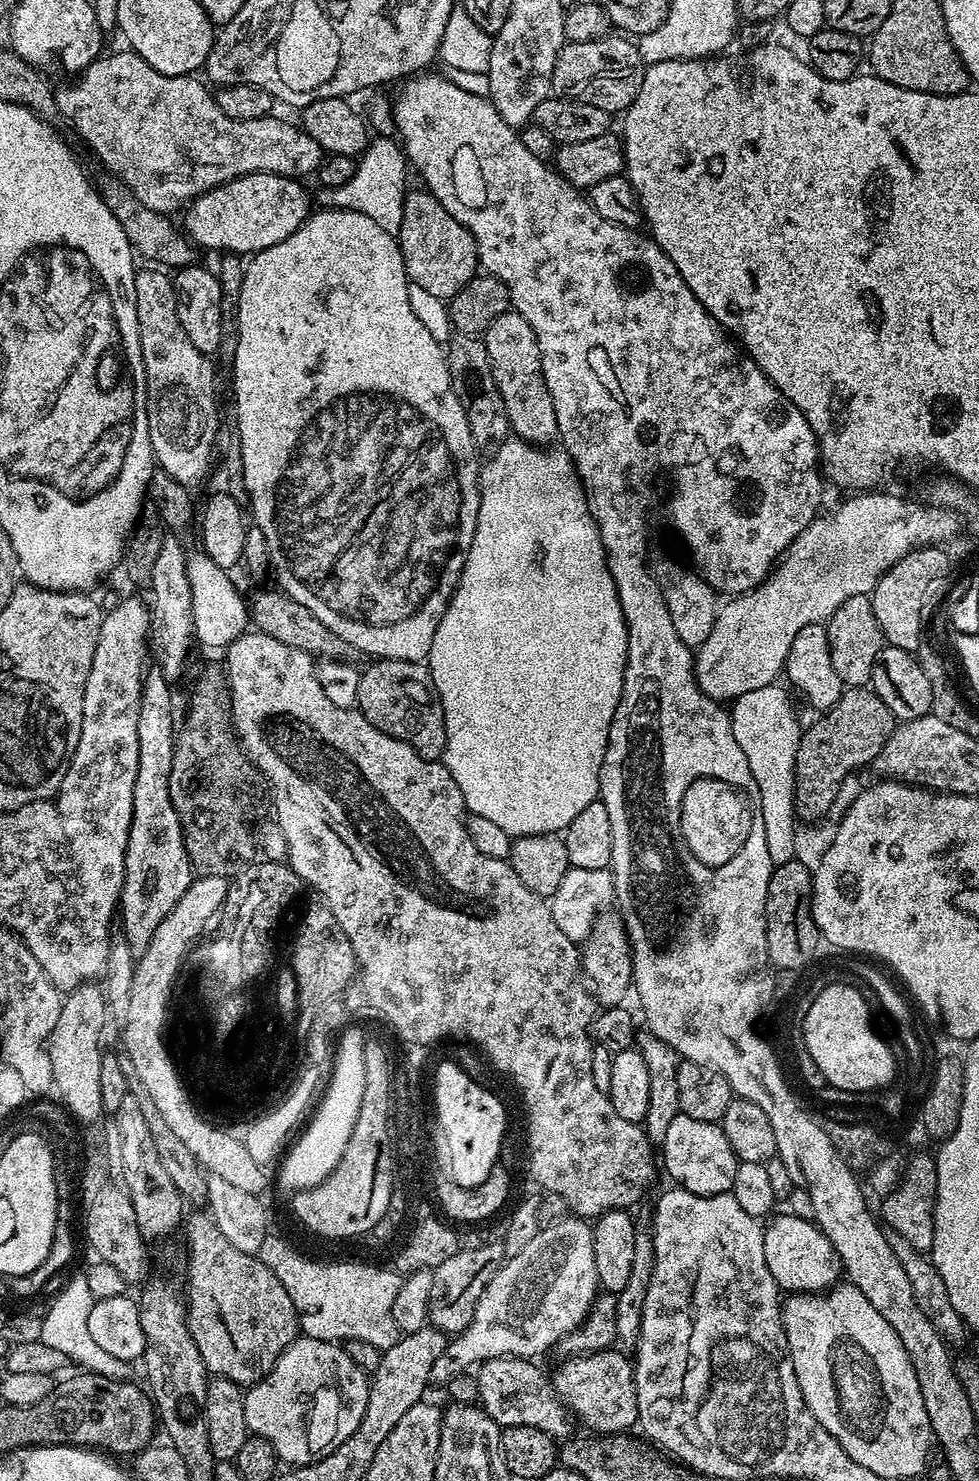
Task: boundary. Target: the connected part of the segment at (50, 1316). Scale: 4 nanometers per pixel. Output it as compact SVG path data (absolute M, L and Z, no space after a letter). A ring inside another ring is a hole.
M83 1271L76 1273L72 1280L64 1284L64 1289L52 1300L48 1313L42 1316L42 1334L40 1340L46 1342L54 1350L66 1354L66 1358L73 1364L79 1366L85 1372L96 1372L99 1376L109 1376L111 1380L123 1380L129 1375L129 1365L123 1360L114 1358L94 1342L90 1334L90 1309L94 1303L90 1292L87 1276Z

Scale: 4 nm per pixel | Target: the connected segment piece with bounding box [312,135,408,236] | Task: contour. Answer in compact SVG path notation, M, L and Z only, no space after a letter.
M387 135L373 137L357 161L354 177L342 186L317 187L312 200L322 208L346 208L373 219L382 230L392 235L399 235L402 224L402 206L408 190L406 186L407 159L401 145Z

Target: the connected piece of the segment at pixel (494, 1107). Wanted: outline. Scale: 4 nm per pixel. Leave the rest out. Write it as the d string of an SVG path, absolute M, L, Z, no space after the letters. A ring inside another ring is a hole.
M440 1064L439 1122L443 1143L454 1176L468 1188L486 1182L490 1170L497 1167L508 1116L504 1104L488 1088L467 1076L456 1064Z

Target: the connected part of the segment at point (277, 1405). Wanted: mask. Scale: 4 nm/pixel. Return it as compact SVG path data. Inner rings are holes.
M297 1335L263 1380L243 1393L249 1431L270 1442L277 1457L287 1465L315 1464L361 1424L370 1376L340 1348L331 1340Z

